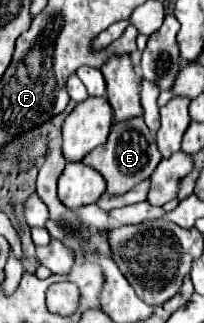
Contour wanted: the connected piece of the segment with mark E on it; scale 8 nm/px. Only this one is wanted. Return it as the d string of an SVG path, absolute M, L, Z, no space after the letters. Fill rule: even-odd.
M143 117L115 121L113 127L111 127L107 143L95 147L91 153L87 153L83 157L83 163L97 169L105 177L107 193L111 193L111 195L127 193L137 183L149 179L151 171L155 171L159 161L161 161L161 153L157 149L157 143L155 143L151 131L147 131L147 125L143 123Z

